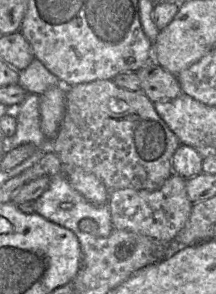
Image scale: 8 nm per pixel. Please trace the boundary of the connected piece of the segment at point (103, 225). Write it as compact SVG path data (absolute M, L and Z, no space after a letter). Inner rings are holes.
M64 168L50 176L49 186L42 195L35 200L35 212L46 220L58 224L72 231L80 244L82 255L87 253L95 245L97 239L106 238L113 230L111 213L108 203L103 205L94 205L87 201L83 195L76 191L65 176ZM89 218L97 224L97 234L83 232L79 229L79 222L82 219Z

